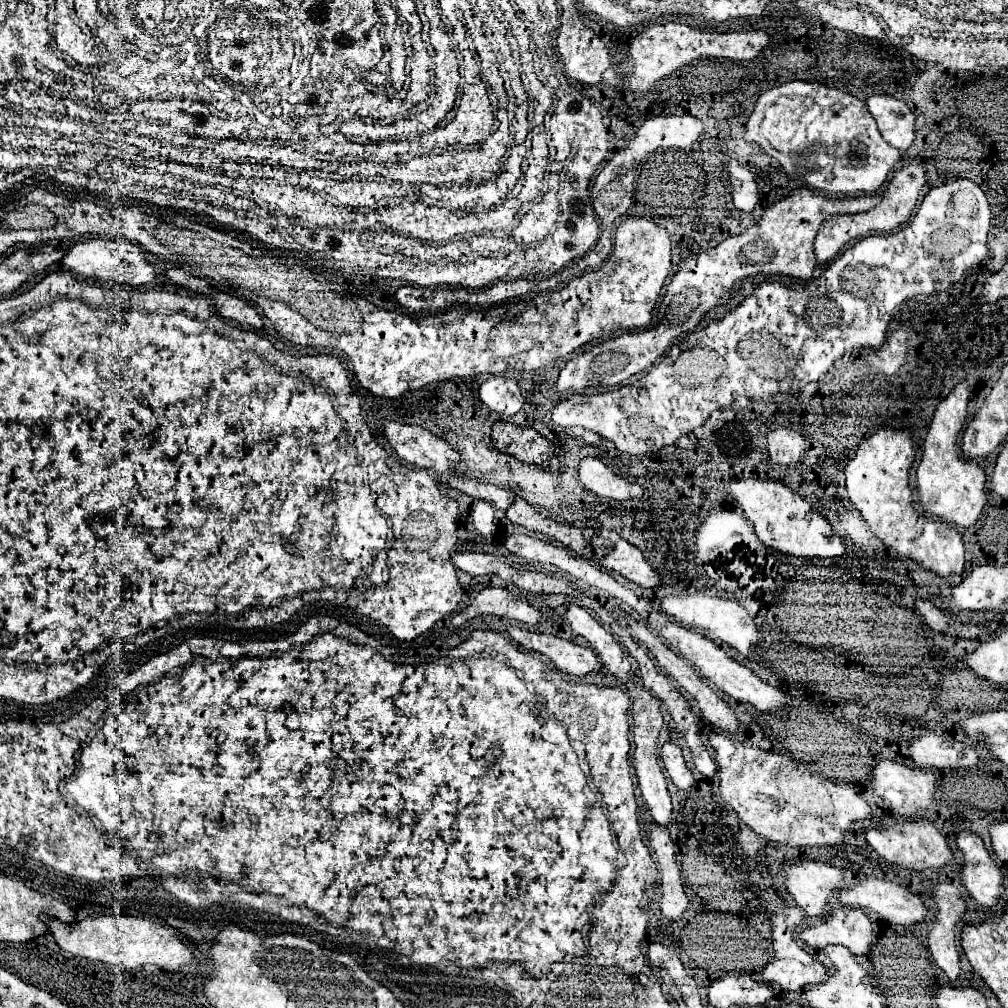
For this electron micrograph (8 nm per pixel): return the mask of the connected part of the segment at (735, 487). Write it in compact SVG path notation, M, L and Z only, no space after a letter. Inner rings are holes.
M741 479L733 481L731 485L731 495L737 503L741 503L745 517L755 525L757 537L767 543L769 547L795 555L795 557L841 557L847 553L845 541L833 533L831 523L827 517L817 511L805 497L791 487L779 483L779 481L759 481L759 479Z

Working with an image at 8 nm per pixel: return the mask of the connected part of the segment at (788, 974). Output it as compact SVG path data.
M771 959L759 973L767 983L777 983L781 989L803 989L807 985L815 985L825 981L825 967L817 961L811 965L803 965L791 959Z

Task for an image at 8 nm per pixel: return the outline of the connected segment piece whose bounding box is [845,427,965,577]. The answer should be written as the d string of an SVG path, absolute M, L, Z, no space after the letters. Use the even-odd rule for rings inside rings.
M883 427L865 439L855 457L847 463L845 485L853 505L865 519L875 537L895 553L917 561L941 577L963 573L963 539L961 533L945 523L921 517L913 507L913 491L909 487L909 469L915 461L915 443L909 429Z

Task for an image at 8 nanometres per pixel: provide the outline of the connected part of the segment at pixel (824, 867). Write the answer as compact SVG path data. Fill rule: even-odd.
M799 859L785 863L785 887L809 917L823 917L831 909L829 897L845 887L845 879L839 869L827 863Z

